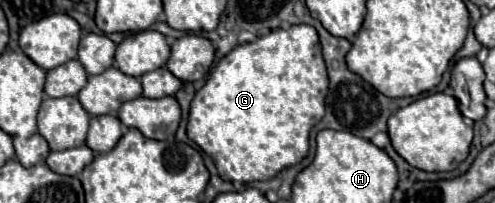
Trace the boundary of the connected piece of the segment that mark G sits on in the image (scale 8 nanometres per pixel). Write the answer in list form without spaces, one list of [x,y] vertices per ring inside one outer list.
[[[306,24],[292,26],[292,28],[288,28],[288,30],[282,30],[282,28],[280,28],[280,30],[270,32],[268,36],[258,38],[256,42],[236,46],[230,54],[226,54],[226,56],[214,66],[214,70],[210,72],[206,84],[196,92],[196,96],[194,96],[192,104],[190,104],[188,138],[194,140],[208,156],[214,158],[214,164],[216,164],[216,168],[218,168],[222,180],[244,182],[244,184],[250,184],[250,182],[256,182],[256,180],[270,180],[270,178],[274,178],[280,170],[290,168],[290,166],[296,166],[296,164],[300,164],[300,162],[306,158],[308,148],[310,148],[310,146],[308,146],[308,136],[310,136],[312,126],[324,116],[326,94],[328,94],[328,74],[326,74],[326,64],[324,64],[324,58],[322,58],[322,48],[320,48],[318,32],[316,32],[312,26],[306,26]]]

